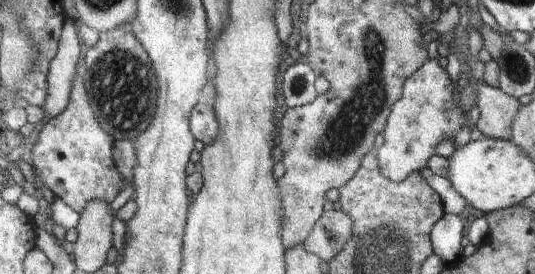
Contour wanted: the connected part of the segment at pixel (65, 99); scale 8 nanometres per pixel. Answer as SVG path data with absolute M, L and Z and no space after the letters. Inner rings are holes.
M66 19L60 36L58 55L52 60L48 75L47 102L42 107L47 119L61 114L70 104L70 92L78 70L81 47L74 22Z

